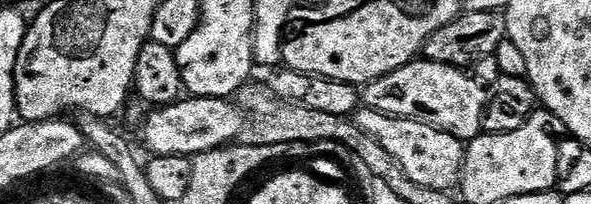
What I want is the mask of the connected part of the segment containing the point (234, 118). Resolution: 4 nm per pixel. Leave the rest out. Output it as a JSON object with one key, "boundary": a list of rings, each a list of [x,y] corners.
{"boundary":[[[186,96],[171,105],[157,107],[145,121],[145,145],[154,157],[179,155],[190,159],[199,153],[236,142],[242,136],[247,125],[247,117],[240,108],[237,109],[223,97]]]}

